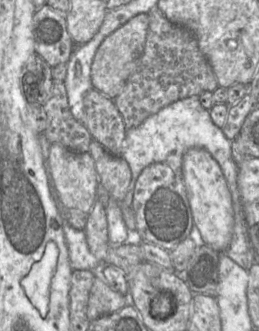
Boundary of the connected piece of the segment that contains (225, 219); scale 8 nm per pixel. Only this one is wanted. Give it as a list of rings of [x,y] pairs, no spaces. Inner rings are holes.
[[[193,147],[183,155],[181,178],[186,188],[194,225],[199,229],[203,241],[213,249],[225,252],[233,235],[234,212],[231,193],[220,165],[208,151]]]

